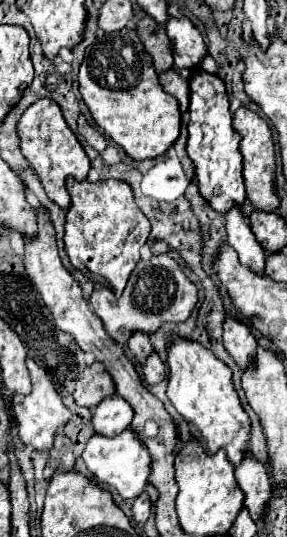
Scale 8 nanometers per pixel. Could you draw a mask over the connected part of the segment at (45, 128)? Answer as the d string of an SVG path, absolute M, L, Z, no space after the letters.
M39 99L35 101L19 119L17 133L21 141L21 153L37 173L47 197L55 201L59 207L69 207L69 193L65 189L65 179L73 177L77 181L83 181L87 177L87 171L91 169L89 157L85 155L83 147L79 145L75 133L67 127L61 109L53 99Z

